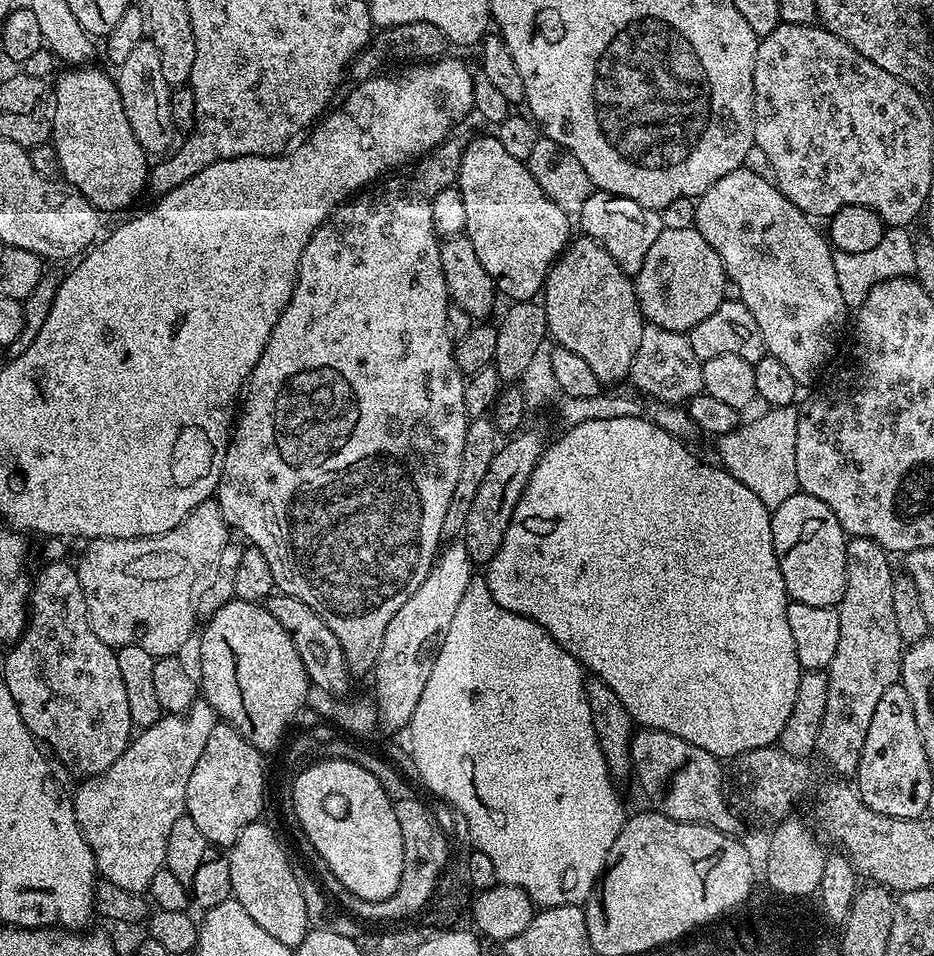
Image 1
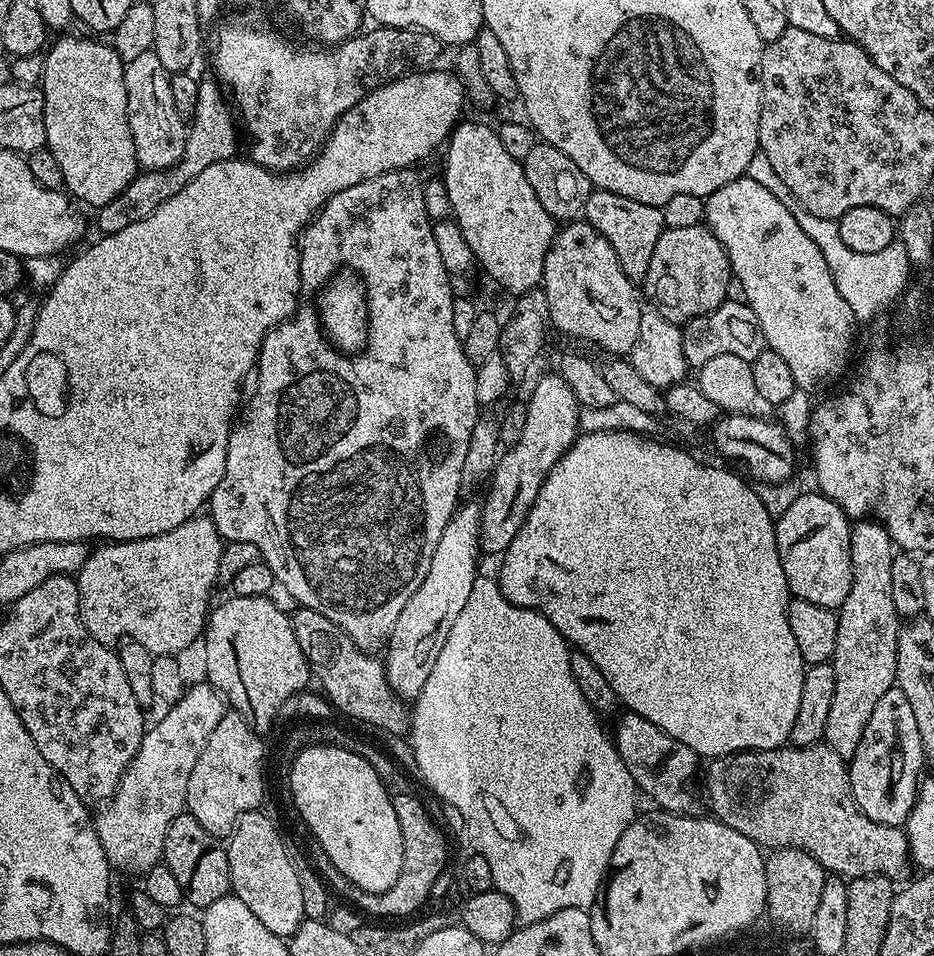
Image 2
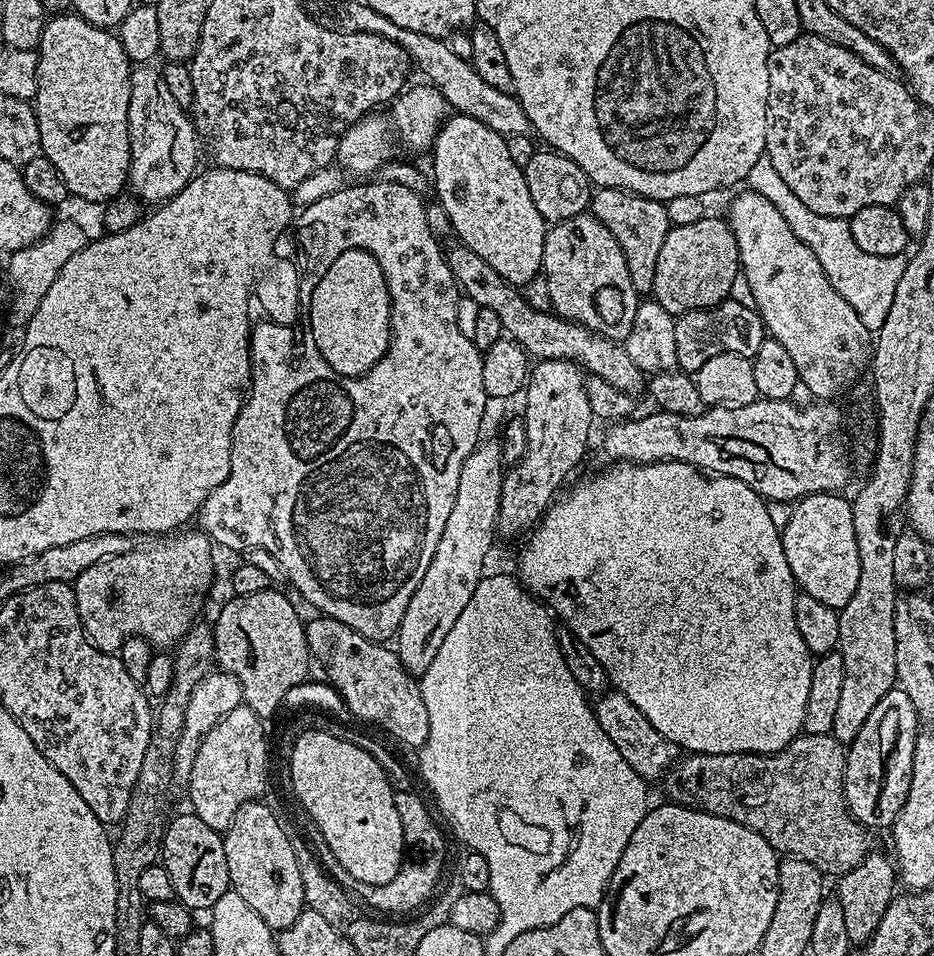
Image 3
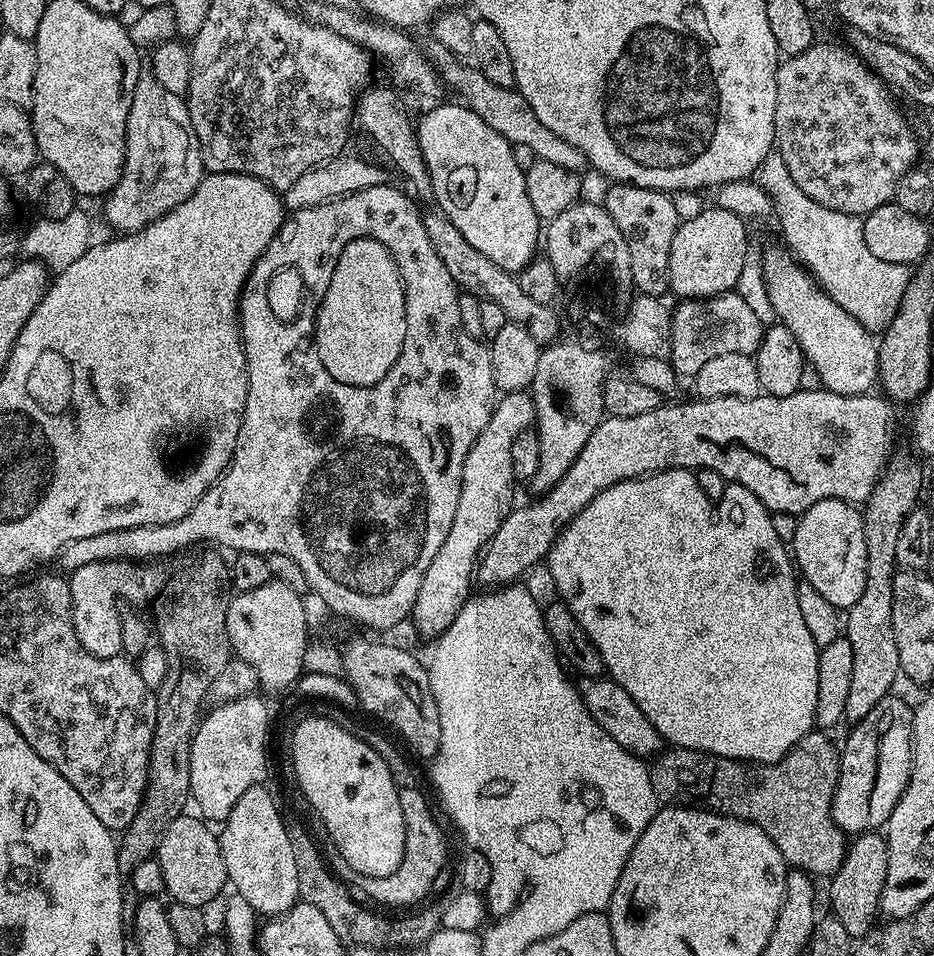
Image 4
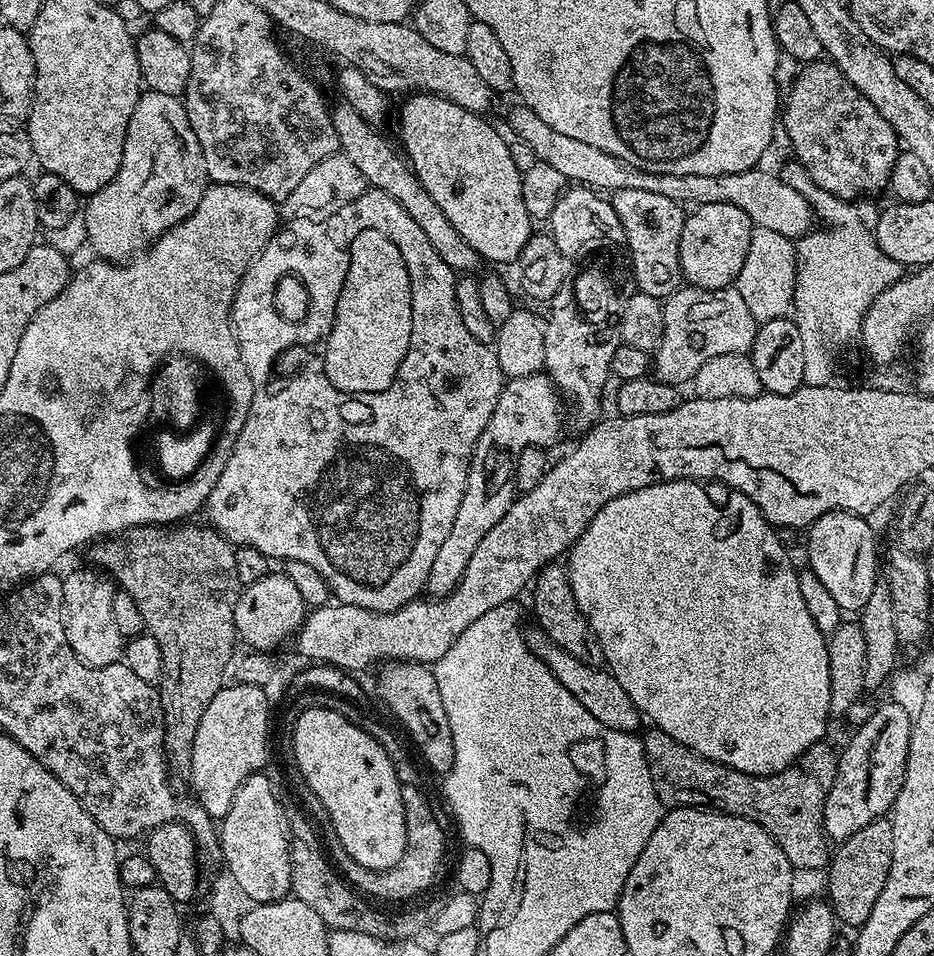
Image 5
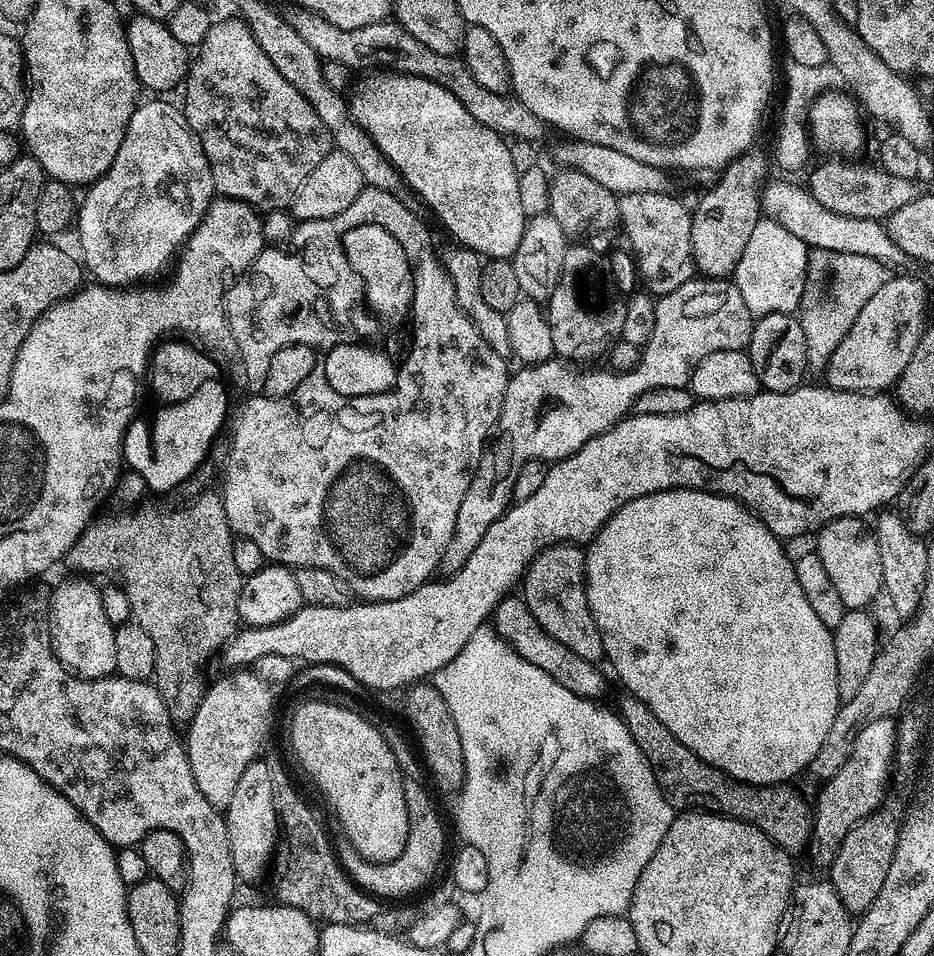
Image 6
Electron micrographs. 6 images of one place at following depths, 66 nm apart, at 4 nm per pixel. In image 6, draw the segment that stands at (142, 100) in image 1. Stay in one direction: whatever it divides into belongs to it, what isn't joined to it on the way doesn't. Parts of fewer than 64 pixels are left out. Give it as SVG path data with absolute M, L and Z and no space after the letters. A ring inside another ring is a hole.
M168 98L148 99L152 100L137 103L110 170L91 184L85 201L78 206L83 267L105 286L124 286L139 281L136 280L139 276L158 271L198 227L216 192L210 162L206 162L206 154L190 130L183 111L177 105L175 108Z

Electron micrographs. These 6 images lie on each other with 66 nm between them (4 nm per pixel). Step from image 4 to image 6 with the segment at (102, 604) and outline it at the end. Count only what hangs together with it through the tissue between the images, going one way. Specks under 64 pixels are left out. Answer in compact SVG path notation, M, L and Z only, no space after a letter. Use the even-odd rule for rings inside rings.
M72 578L64 580L57 586L56 592L50 596L50 619L52 622L52 643L56 649L56 657L64 663L65 668L82 676L86 680L97 680L103 676L111 676L114 672L114 625L106 618L102 610L101 589L91 584L88 578Z

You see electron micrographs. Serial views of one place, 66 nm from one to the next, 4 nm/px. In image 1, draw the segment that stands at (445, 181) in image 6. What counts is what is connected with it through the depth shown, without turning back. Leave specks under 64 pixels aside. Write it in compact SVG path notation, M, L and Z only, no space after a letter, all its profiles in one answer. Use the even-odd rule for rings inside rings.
M492 134L467 141L458 189L466 208L463 231L473 243L483 269L493 279L497 293L509 296L512 302L536 300L549 270L570 243L573 232L568 225L569 213L542 194L542 186L534 182L527 163L513 158Z

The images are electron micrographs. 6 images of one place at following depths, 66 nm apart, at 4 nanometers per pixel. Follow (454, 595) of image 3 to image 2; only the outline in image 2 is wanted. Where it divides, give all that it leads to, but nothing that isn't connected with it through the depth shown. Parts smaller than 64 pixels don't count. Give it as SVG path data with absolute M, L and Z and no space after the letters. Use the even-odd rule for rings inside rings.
M461 503L456 511L453 512L450 522L446 522L446 530L442 530L442 538L438 538L438 546L434 546L434 558L430 558L430 570L426 574L426 578L422 578L422 586L418 586L418 590L414 590L414 594L410 594L410 602L406 602L406 606L402 606L402 614L398 614L398 622L394 622L394 630L390 634L386 645L388 656L385 655L383 657L384 673L396 695L405 702L414 702L422 694L422 686L426 686L426 678L430 678L430 670L434 670L434 662L438 662L438 654L446 642L446 634L450 634L450 626L454 626L454 618L458 618L458 610L462 610L462 606L466 606L466 601L470 598L470 589L474 587L474 582L478 575L476 559L481 559L482 556L480 550L480 509L481 505L479 503Z

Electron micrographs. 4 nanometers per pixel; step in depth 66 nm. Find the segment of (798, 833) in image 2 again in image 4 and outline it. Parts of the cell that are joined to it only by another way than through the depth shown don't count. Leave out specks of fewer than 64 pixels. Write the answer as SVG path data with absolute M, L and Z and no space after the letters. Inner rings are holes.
M813 730L808 732L802 739L800 739L792 749L787 752L777 764L754 764L745 763L742 760L731 760L730 758L722 758L721 756L711 756L708 752L695 752L689 748L677 748L675 746L668 746L663 749L651 761L650 771L652 774L652 785L656 791L657 801L663 802L668 806L695 806L703 808L709 812L717 812L719 816L733 816L735 820L747 820L748 823L758 826L762 830L766 830L766 834L774 842L774 846L778 846L778 850L784 855L784 861L793 869L801 872L807 872L813 878L831 878L833 874L840 868L840 863L844 861L844 854L846 851L846 834L838 827L832 817L832 799L836 793L836 783L838 782L838 774L840 773L840 753L841 749L832 745L831 735L825 734L820 730Z

